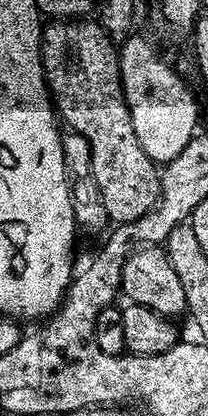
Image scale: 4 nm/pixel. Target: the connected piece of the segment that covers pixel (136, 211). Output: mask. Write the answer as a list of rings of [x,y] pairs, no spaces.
[[[52,20],[43,27],[40,59],[44,65],[44,81],[48,84],[48,92],[59,121],[88,141],[94,180],[98,184],[98,192],[102,192],[102,204],[106,204],[109,219],[116,224],[138,220],[153,210],[160,199],[158,166],[150,156],[146,156],[142,144],[138,144],[138,136],[134,136],[130,108],[120,83],[120,59],[113,39],[108,37],[99,21],[84,21],[88,20]]]

